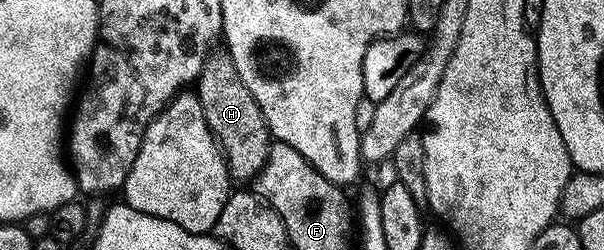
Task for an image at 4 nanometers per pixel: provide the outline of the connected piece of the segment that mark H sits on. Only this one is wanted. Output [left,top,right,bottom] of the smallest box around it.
[197,50,273,181]

